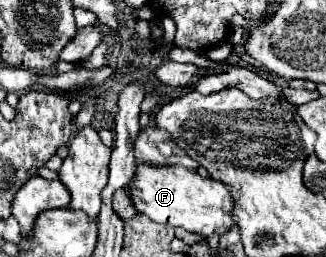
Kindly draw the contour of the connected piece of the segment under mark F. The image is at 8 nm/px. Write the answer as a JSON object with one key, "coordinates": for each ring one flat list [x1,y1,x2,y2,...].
{"coordinates":[[137,163,135,179,131,185,131,199,137,211,147,215,151,221,171,227,183,227,203,237,223,235,235,225,235,199,231,191,223,183,215,179,203,179,201,175,187,171,185,167,153,167]]}

